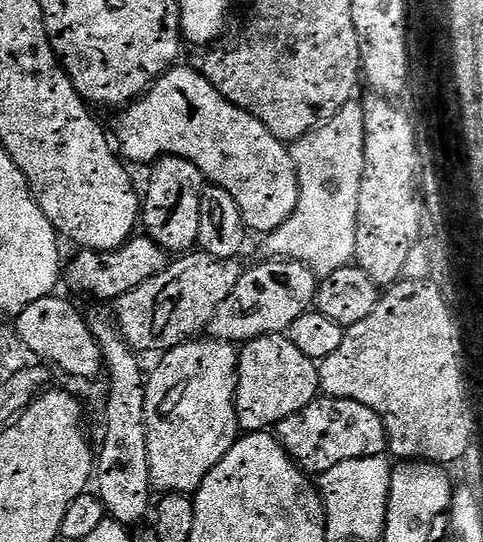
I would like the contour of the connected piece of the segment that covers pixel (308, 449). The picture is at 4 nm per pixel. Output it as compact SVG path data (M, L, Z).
M317 396L303 412L286 416L275 426L274 433L297 466L312 476L325 474L334 464L346 460L379 458L388 450L388 433L378 412L358 404L358 400L345 398Z

